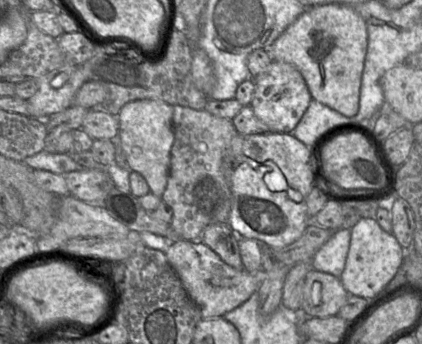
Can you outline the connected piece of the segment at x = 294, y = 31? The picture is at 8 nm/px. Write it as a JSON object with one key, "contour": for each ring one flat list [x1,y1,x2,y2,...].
{"contour":[[330,3,306,7,306,10,272,43,269,53,272,61,294,66,303,76,312,99,347,116,355,116,359,109,360,84,368,47,367,26,351,5]]}

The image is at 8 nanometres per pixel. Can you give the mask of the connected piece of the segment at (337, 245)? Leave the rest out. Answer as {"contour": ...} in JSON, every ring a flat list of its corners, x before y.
{"contour":[[339,229,314,254,312,268,340,278,350,247,351,229]]}

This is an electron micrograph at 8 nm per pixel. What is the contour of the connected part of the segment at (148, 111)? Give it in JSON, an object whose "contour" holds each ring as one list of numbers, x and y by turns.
{"contour":[[153,99,134,100,125,104,119,113,119,136,129,170,141,174,150,192,161,197,168,182,174,142,172,105]]}

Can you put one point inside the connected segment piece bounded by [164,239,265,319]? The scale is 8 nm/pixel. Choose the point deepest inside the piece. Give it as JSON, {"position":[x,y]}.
{"position":[217,288]}

